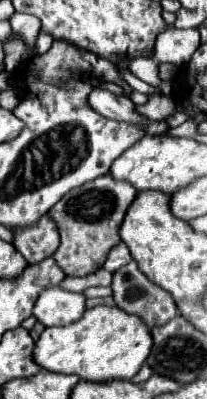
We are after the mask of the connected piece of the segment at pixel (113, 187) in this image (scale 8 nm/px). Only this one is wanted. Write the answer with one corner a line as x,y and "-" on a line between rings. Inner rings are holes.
104,174
84,186
70,190
60,202
56,202
56,206
50,210
50,216
58,224
62,242
54,258
66,276
88,276
102,268
110,246
120,242
118,230
136,194
138,190
134,190
130,184
116,182
110,174

